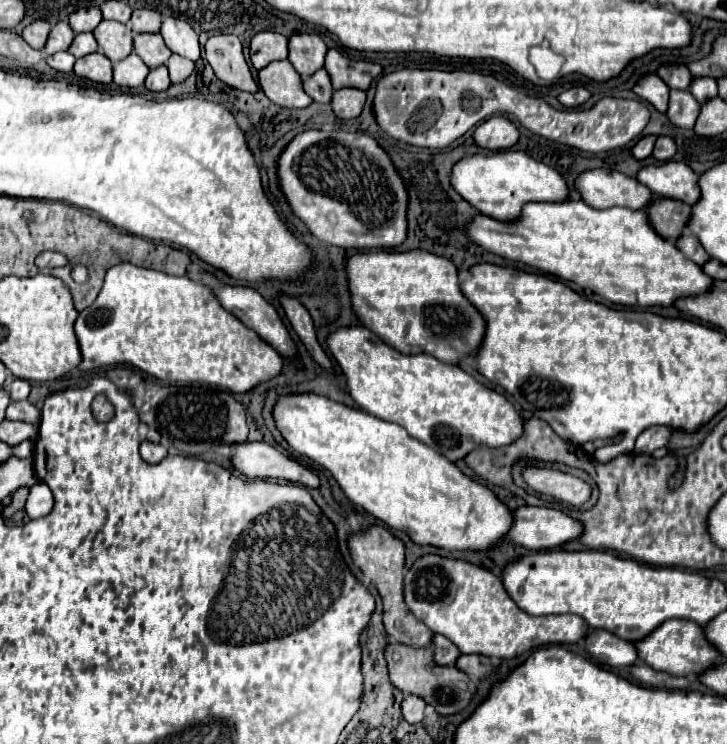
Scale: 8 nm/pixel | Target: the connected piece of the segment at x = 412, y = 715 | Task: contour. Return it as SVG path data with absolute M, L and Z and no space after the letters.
M407 696L403 700L403 716L409 724L421 724L423 720L423 710L425 710L425 700L423 698L417 698L417 696Z

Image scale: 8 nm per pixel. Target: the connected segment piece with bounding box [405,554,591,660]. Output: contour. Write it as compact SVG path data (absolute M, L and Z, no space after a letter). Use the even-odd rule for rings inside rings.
M427 554L405 574L405 602L409 610L435 634L451 638L461 654L483 654L501 660L513 660L529 650L547 644L585 640L589 634L587 622L575 614L563 616L531 616L523 612L503 588L503 582L493 572L469 564L465 560L441 558Z

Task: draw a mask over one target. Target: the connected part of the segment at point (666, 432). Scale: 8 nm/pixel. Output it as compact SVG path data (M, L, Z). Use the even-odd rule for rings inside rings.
M653 426L649 430L645 430L643 434L639 434L637 442L635 442L635 454L653 454L653 450L665 446L669 442L671 430L665 426Z

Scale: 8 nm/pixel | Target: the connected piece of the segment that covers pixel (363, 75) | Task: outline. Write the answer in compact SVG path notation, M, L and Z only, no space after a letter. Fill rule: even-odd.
M329 50L325 56L325 66L329 76L331 76L331 84L333 90L339 88L359 88L359 90L367 90L369 84L373 82L373 78L377 78L381 74L381 66L375 62L367 60L353 60L348 56L341 56L337 50Z

